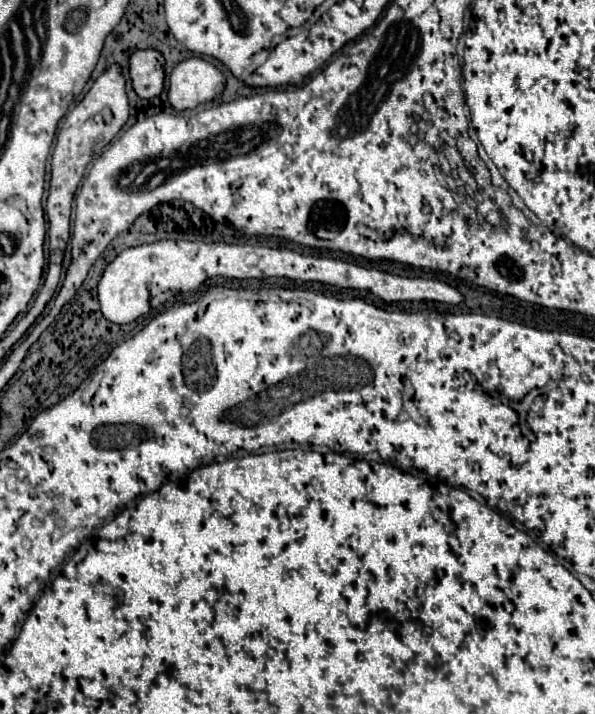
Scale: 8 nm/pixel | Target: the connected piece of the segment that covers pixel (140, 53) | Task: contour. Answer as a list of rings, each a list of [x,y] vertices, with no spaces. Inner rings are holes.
[[[137,50],[129,56],[129,78],[139,98],[155,98],[163,90],[163,56],[157,50]]]

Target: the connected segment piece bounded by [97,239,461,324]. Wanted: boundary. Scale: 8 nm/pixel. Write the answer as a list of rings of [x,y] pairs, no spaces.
[[[159,240],[153,244],[143,244],[143,246],[133,246],[123,250],[103,272],[97,292],[99,292],[99,304],[101,312],[109,322],[115,324],[129,324],[137,320],[139,316],[147,314],[151,308],[157,308],[163,302],[173,301],[173,297],[181,292],[195,290],[199,284],[203,284],[213,276],[225,276],[229,279],[251,279],[283,277],[298,282],[321,282],[321,284],[331,284],[339,288],[355,288],[355,290],[369,290],[375,296],[379,296],[384,302],[413,302],[413,301],[433,301],[451,305],[461,302],[461,294],[451,288],[445,282],[437,280],[425,280],[425,278],[401,278],[393,276],[387,272],[379,272],[373,267],[357,266],[357,264],[345,262],[335,258],[320,258],[313,255],[305,255],[285,248],[267,248],[261,244],[207,244],[207,242],[189,242],[189,240]]]

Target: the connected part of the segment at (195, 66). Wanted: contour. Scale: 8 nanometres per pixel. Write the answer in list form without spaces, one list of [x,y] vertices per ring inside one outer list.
[[[203,58],[179,62],[169,78],[167,98],[173,110],[181,112],[217,98],[225,88],[223,74]]]

